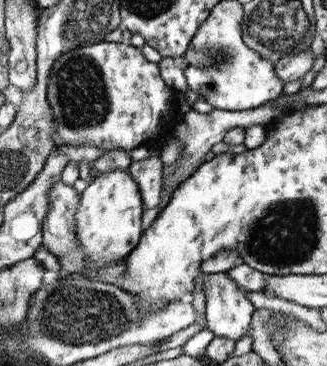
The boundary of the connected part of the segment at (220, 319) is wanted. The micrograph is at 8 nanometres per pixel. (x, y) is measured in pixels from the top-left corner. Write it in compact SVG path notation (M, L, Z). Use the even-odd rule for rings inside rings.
M226 272L201 273L198 285L203 288L205 297L207 297L207 307L205 308L207 329L215 337L229 338L233 342L241 340L244 334L249 332L253 314L256 313L253 304L248 300L248 291L237 286L235 280L231 280L231 275Z

